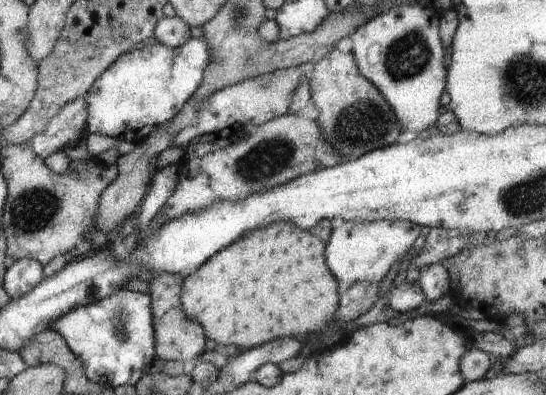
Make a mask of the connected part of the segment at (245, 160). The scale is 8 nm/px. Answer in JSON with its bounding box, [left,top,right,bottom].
[150,114,341,234]

